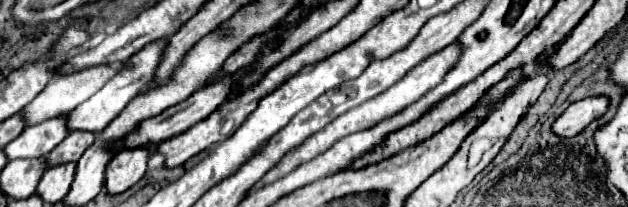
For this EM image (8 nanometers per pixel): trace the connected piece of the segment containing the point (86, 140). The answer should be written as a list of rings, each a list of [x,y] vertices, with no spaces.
[[[68,133],[68,137],[48,153],[46,157],[46,165],[48,167],[56,167],[56,165],[64,165],[64,163],[72,163],[76,159],[82,157],[84,149],[88,149],[94,143],[94,135],[92,133]]]

